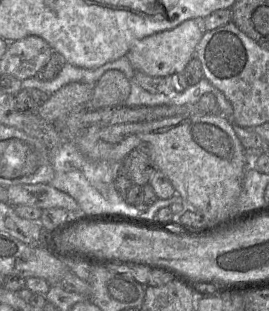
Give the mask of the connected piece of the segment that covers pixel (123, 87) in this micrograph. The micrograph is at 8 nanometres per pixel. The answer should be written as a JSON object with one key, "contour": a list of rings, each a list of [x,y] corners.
{"contour":[[[108,70],[94,84],[86,109],[123,105],[129,93],[130,84],[124,73]]]}

